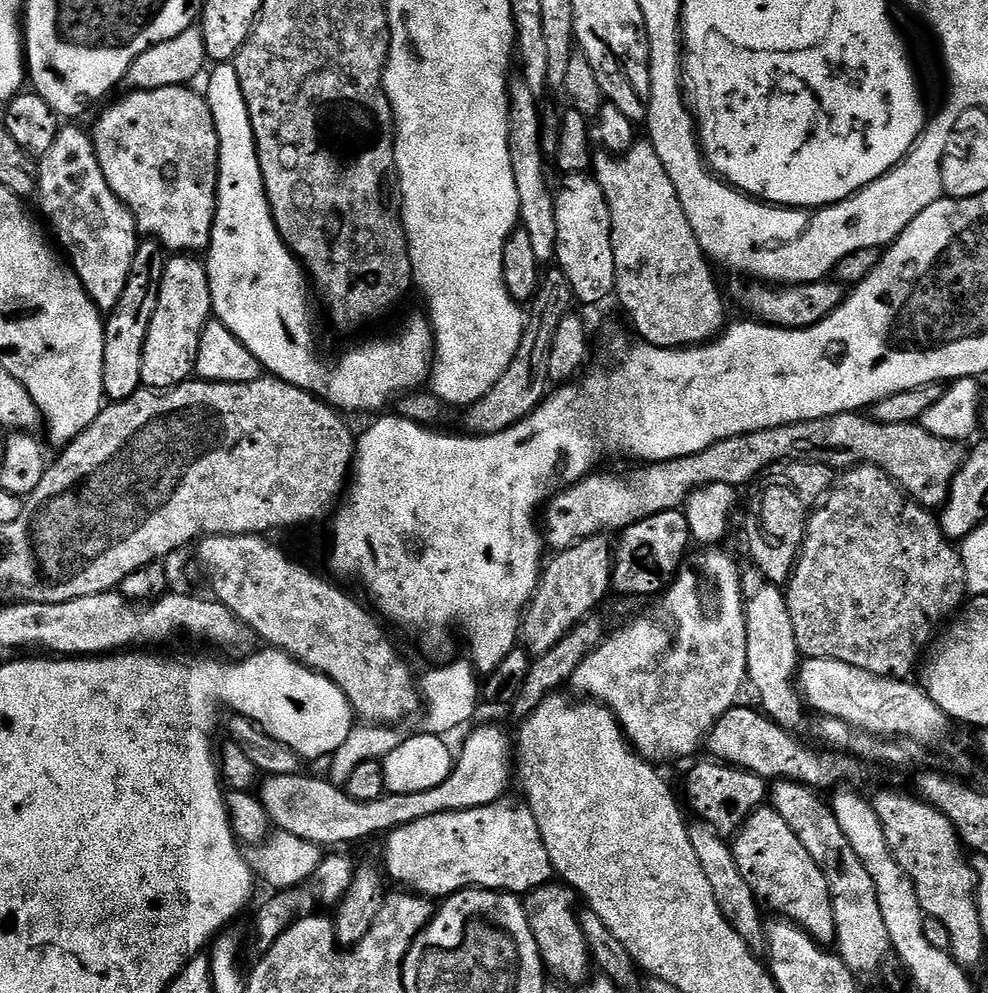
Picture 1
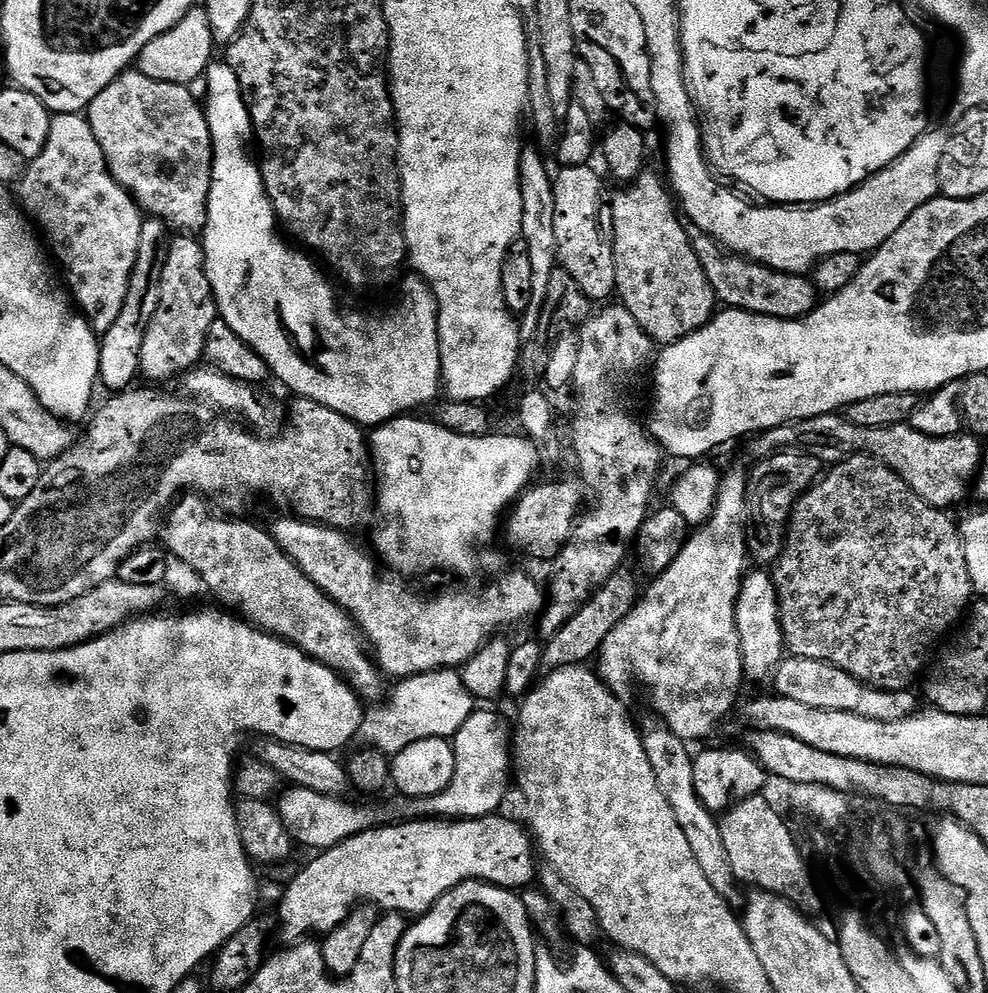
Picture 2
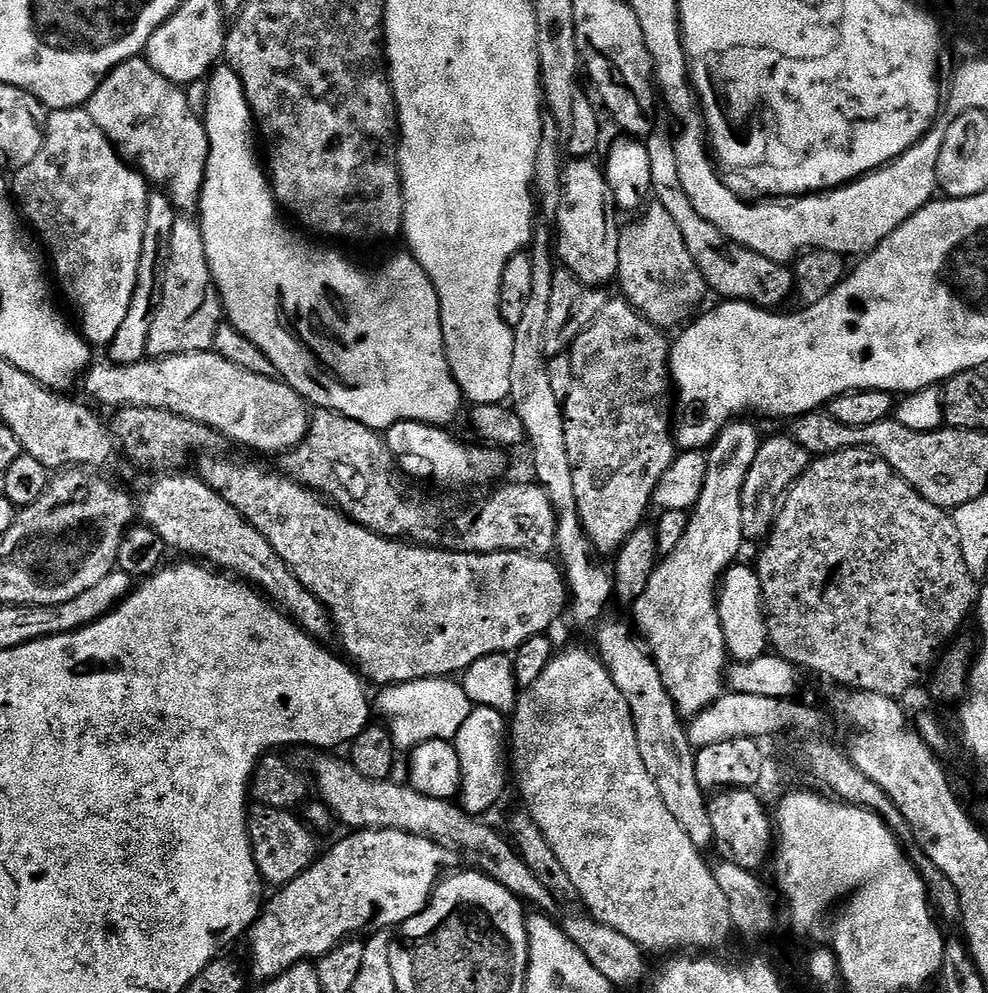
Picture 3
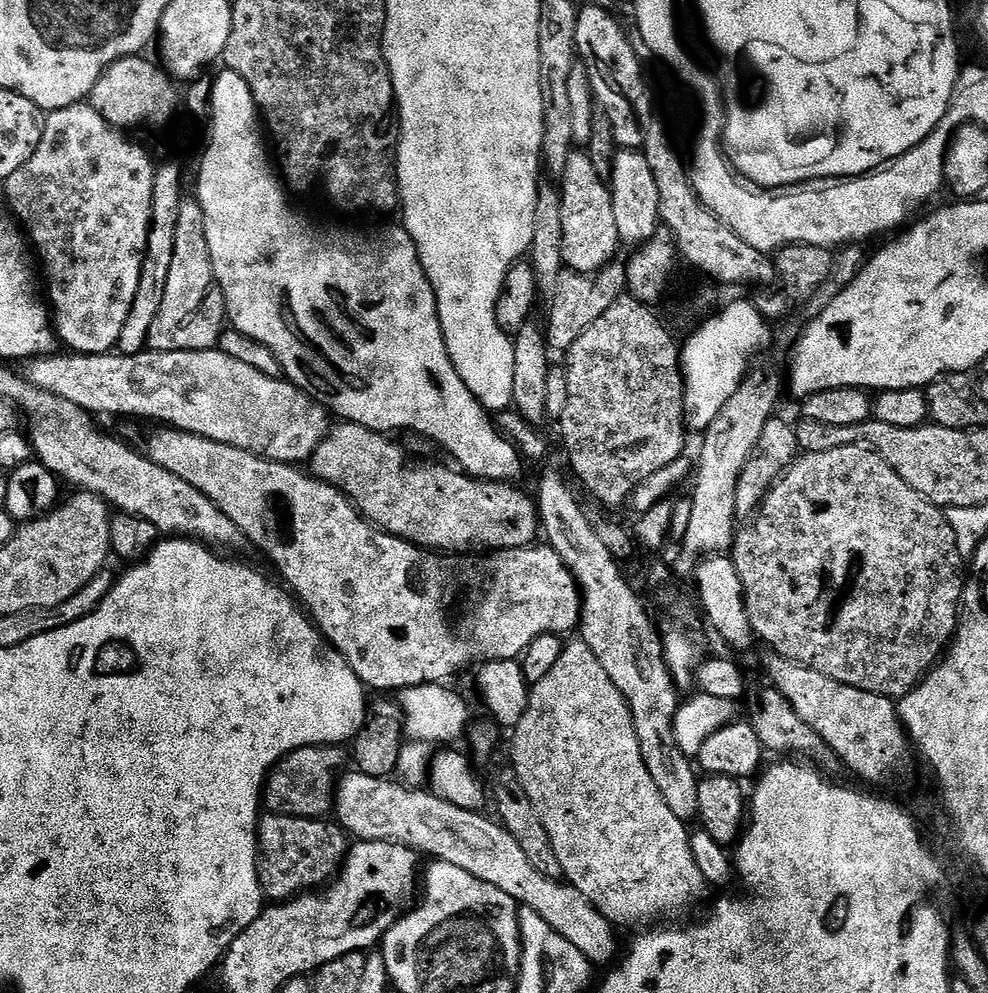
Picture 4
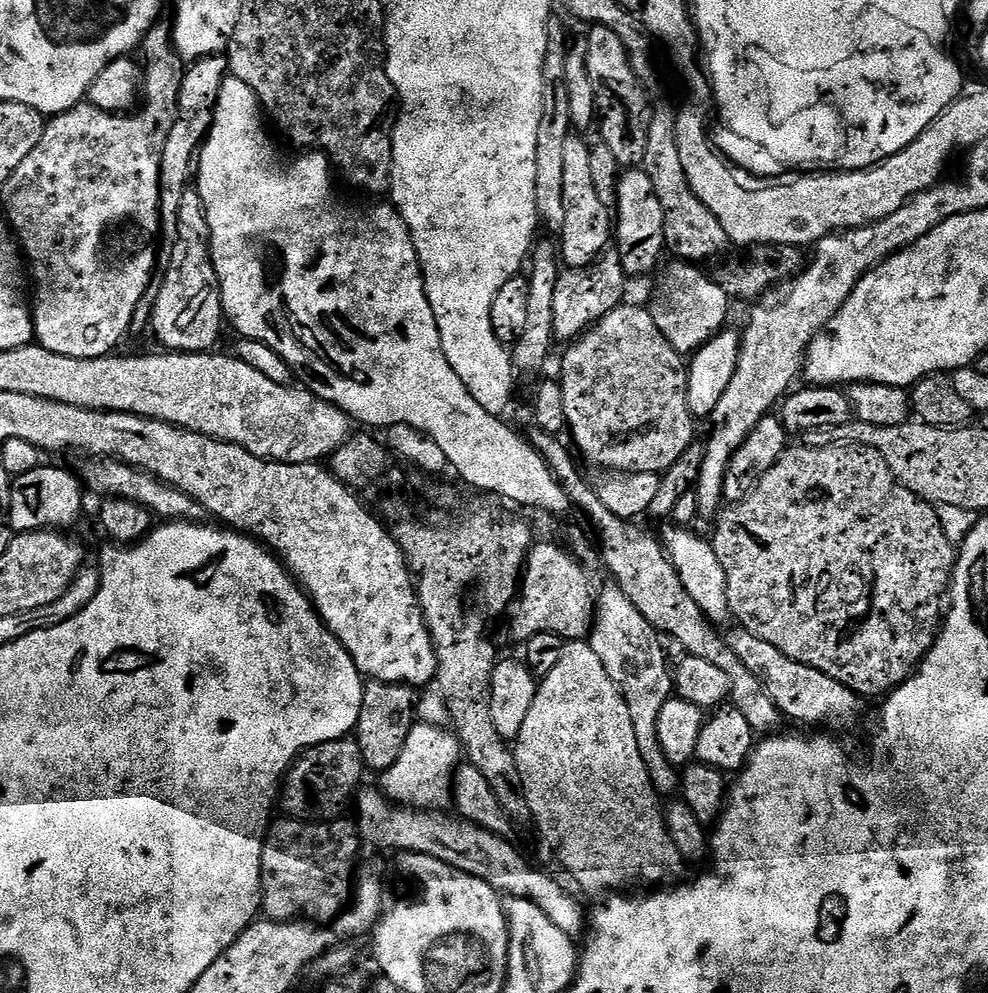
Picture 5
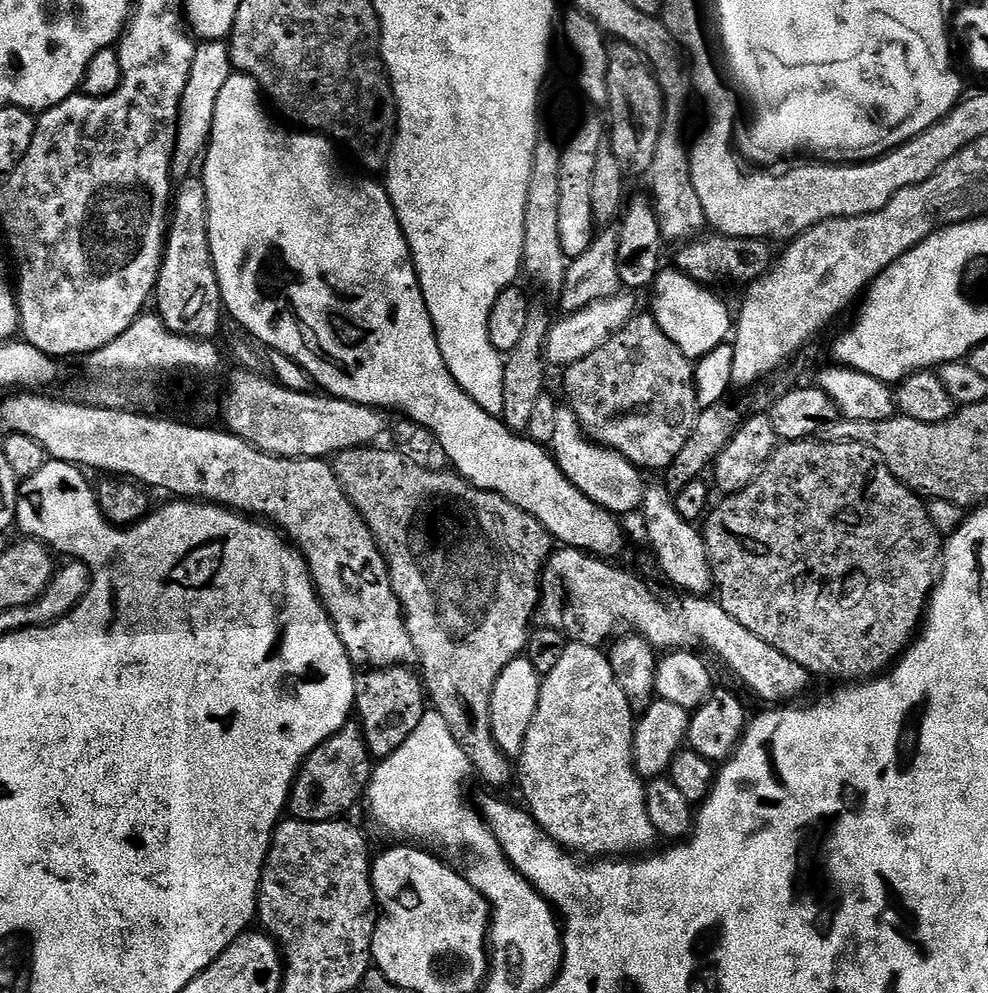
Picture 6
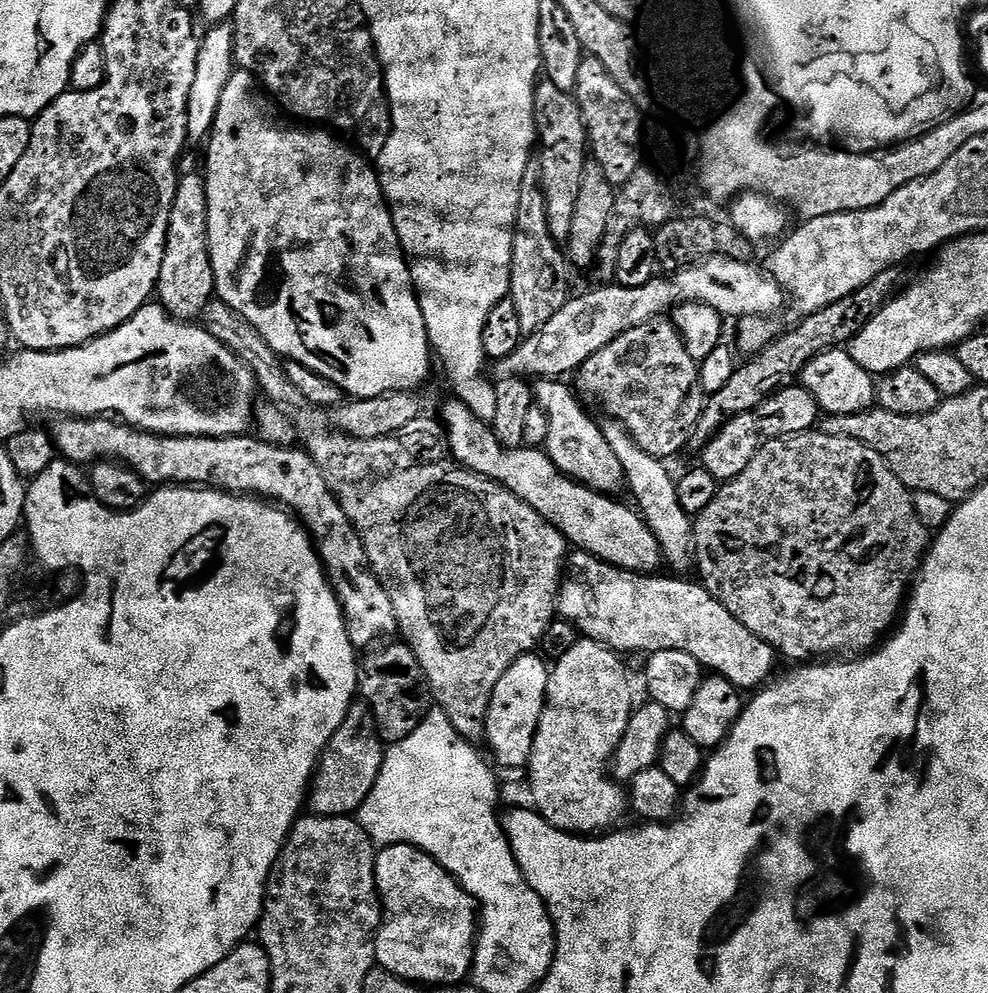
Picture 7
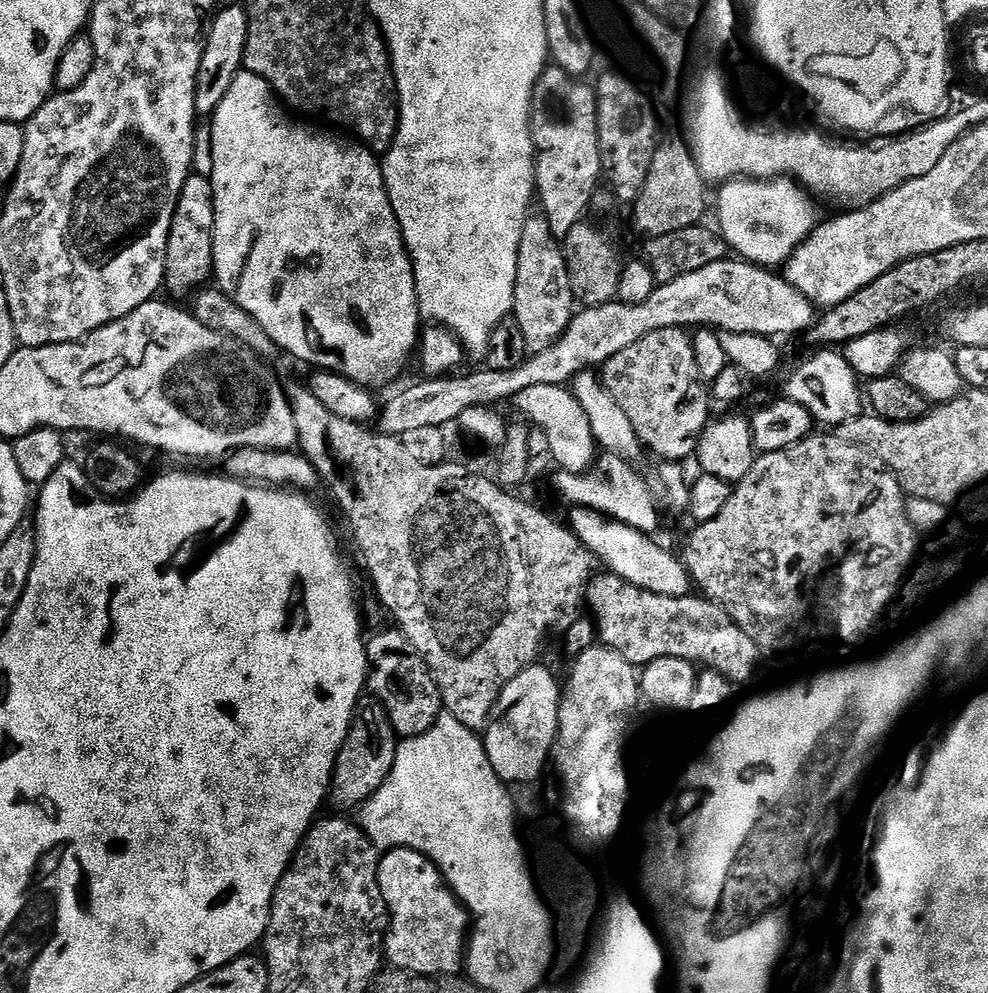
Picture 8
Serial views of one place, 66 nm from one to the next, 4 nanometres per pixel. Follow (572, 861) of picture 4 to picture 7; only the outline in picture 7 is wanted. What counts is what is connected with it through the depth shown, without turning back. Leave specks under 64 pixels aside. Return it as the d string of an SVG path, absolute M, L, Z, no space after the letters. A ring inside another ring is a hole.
M580 638L574 646L570 646L570 650L566 650L566 654L562 654L560 660L551 665L548 697L534 738L534 750L528 759L526 775L532 787L531 803L535 811L543 820L550 822L550 826L584 838L615 829L621 823L619 820L623 818L624 811L627 813L630 808L625 789L623 792L620 789L623 787L610 775L610 765L634 711L632 684L620 660L623 659L605 644Z

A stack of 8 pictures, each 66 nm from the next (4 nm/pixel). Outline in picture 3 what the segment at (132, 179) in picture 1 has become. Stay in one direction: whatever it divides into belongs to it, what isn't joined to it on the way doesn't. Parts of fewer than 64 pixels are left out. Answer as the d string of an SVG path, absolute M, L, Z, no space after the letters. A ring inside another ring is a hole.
M133 58L122 62L105 76L98 86L98 90L94 90L94 94L89 98L86 111L94 118L94 122L98 122L98 130L102 130L102 134L106 134L106 138L110 138L110 142L116 148L116 151L124 157L125 161L143 172L144 178L148 181L149 185L167 192L168 197L172 199L177 209L192 210L199 205L200 195L204 193L204 180L206 179L206 170L208 169L208 131L204 128L204 121L198 115L198 112L196 116L196 112L192 109L192 104L188 101L188 96L184 92L187 91L181 85L162 78L162 74L158 74L158 70L154 70L154 66L150 66L147 59Z

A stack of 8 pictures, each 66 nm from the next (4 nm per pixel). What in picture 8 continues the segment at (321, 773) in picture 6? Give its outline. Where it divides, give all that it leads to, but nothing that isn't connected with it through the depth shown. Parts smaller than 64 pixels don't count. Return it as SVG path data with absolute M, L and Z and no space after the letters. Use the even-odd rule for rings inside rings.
M371 694L361 695L352 715L352 724L348 728L348 737L340 748L336 765L332 771L330 804L341 808L341 813L359 809L386 782L390 770L394 766L394 758L398 747L398 737L388 720L386 710L377 704L376 697Z

